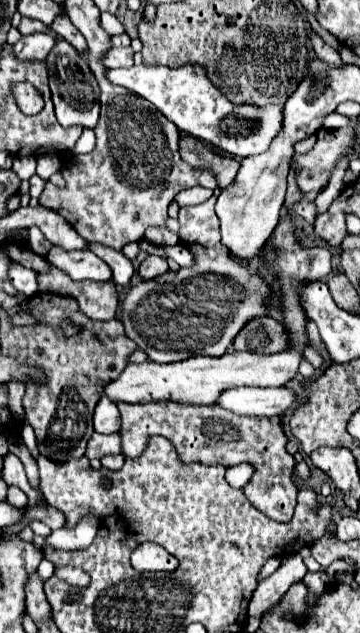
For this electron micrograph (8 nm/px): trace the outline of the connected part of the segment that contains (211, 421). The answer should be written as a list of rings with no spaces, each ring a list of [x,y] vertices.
[[[150,402],[150,404],[116,404],[122,416],[120,424],[120,452],[124,456],[138,456],[146,446],[146,440],[156,434],[170,440],[184,464],[222,464],[226,468],[248,462],[254,466],[252,478],[242,488],[248,502],[272,520],[286,522],[296,508],[298,488],[292,480],[294,458],[286,452],[286,434],[280,416],[240,416],[218,414],[218,406],[182,406],[176,402]]]

